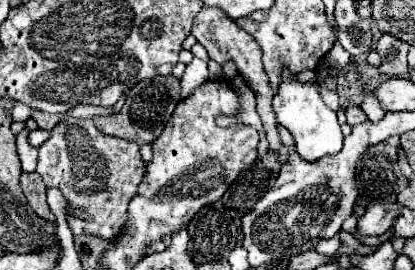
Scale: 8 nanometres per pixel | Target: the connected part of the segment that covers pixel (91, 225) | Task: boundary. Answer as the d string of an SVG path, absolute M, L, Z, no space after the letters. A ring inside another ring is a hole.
M76 118L76 120L72 120L72 124L54 126L50 130L50 138L40 146L38 152L40 152L40 156L38 156L36 172L42 176L46 188L58 188L72 210L86 212L86 218L80 218L76 214L68 216L68 226L70 226L72 234L74 236L90 234L90 236L100 236L100 238L116 236L126 222L128 202L136 194L136 188L146 170L144 160L140 156L140 146L132 144L128 140L122 140L122 138L102 134L94 126L92 118Z

